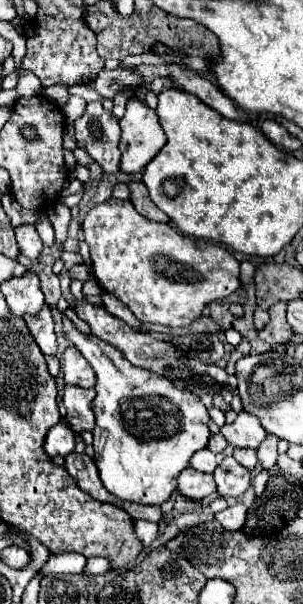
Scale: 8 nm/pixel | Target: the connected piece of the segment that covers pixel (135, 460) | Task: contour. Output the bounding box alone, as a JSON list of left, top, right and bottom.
[62,317,210,505]

